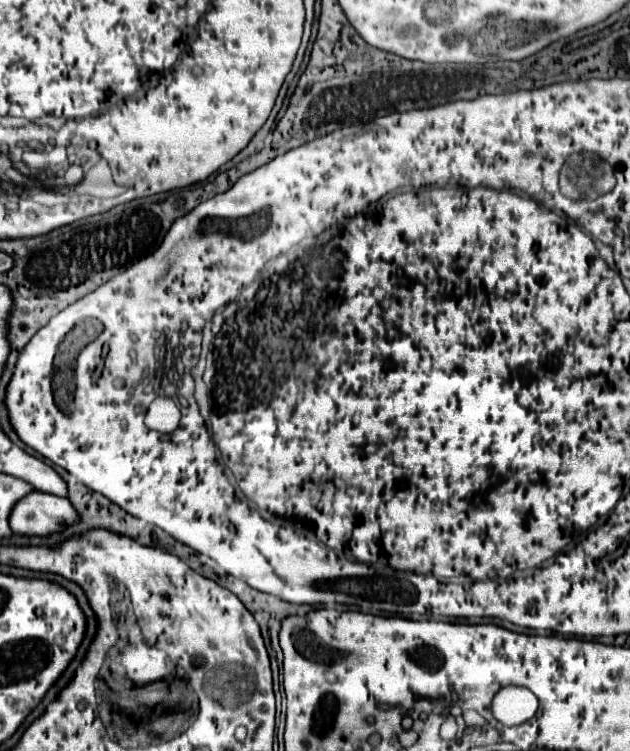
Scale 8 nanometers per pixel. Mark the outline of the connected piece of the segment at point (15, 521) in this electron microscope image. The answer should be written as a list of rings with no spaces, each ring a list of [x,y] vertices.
[[[39,490],[21,498],[9,516],[11,530],[25,536],[47,536],[73,522],[77,522],[77,516],[73,516],[73,506],[67,498]]]

